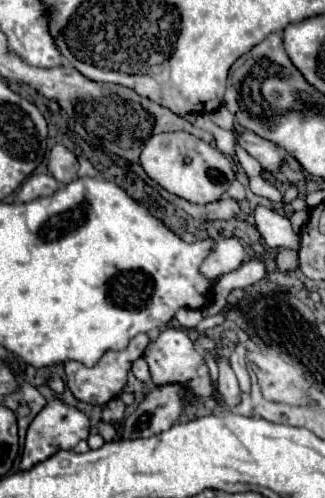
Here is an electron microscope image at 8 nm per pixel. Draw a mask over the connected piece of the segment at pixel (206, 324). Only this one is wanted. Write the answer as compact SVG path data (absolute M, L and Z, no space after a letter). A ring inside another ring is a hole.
M212 314L212 316L206 316L206 318L198 324L198 330L200 330L200 332L206 332L208 328L216 328L216 326L220 326L220 324L224 324L224 316L222 316L222 314Z

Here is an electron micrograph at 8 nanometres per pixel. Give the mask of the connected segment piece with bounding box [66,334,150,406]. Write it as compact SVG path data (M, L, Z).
M138 334L138 336L134 336L134 338L130 340L128 348L118 350L118 352L112 352L112 350L106 352L106 354L100 358L100 362L98 362L96 366L92 366L92 368L88 368L88 366L84 366L84 364L80 364L80 362L66 362L68 388L72 390L72 394L74 394L78 400L88 402L88 404L100 404L100 406L104 406L106 402L110 402L112 398L116 398L116 396L122 392L122 388L124 388L124 384L126 384L126 376L128 376L130 364L132 364L136 358L140 358L140 356L144 354L148 342L150 342L150 336L148 336L148 334Z

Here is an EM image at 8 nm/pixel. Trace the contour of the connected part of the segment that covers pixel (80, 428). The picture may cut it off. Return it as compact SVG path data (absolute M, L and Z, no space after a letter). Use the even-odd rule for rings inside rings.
M52 400L42 408L42 412L32 420L28 428L20 468L30 470L34 464L50 458L54 452L72 450L80 440L86 440L86 438L88 438L88 418L80 410L66 406L62 400Z

